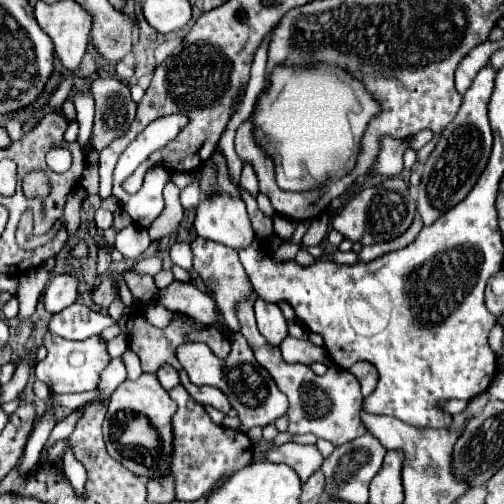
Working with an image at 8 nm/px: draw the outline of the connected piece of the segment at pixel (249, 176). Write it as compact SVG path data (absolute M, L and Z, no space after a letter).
M243 163L243 171L241 171L241 181L239 181L251 195L257 195L259 187L257 187L257 175L253 171L253 167L249 167L247 163Z

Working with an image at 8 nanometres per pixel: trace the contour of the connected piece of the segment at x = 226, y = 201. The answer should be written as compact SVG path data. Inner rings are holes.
M223 191L201 199L195 209L195 231L205 239L233 249L247 247L253 239L253 227L245 211L245 203Z

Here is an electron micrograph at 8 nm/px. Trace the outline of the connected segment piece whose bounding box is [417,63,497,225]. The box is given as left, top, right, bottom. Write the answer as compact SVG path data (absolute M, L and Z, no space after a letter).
M491 63L477 73L475 81L463 95L463 103L457 117L443 129L435 149L431 151L431 155L427 157L423 165L423 175L421 175L419 193L417 193L417 209L425 225L431 225L437 217L447 213L461 199L465 199L489 161L493 135L491 135L489 119L487 119L487 103L493 91L495 75L497 71L493 69Z

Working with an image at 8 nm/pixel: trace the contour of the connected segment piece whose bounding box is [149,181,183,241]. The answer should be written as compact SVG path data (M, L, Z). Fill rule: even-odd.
M169 181L169 183L165 185L163 197L165 197L165 211L163 211L163 215L159 215L159 217L153 221L153 225L149 227L149 237L151 237L151 241L161 239L161 237L165 237L165 235L171 235L171 233L177 229L181 217L183 217L183 207L181 207L181 203L179 203L179 189L177 189L175 183Z

